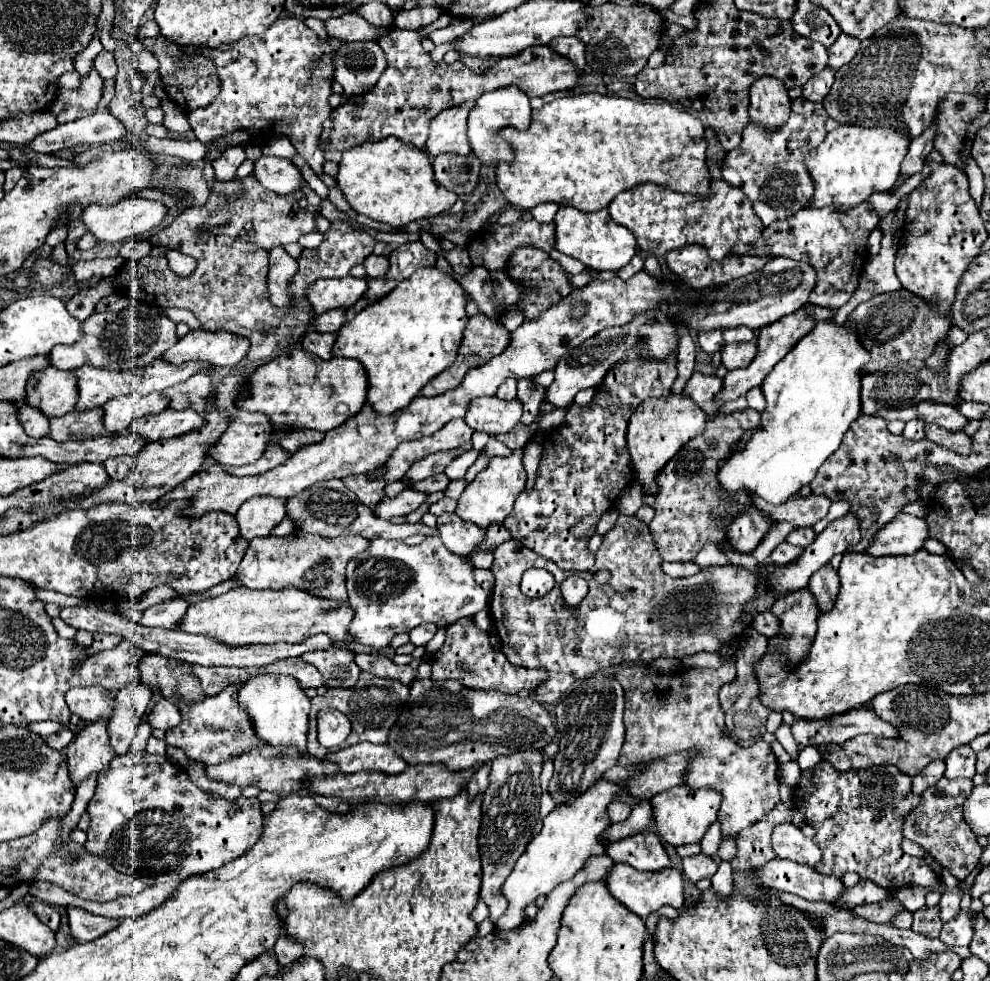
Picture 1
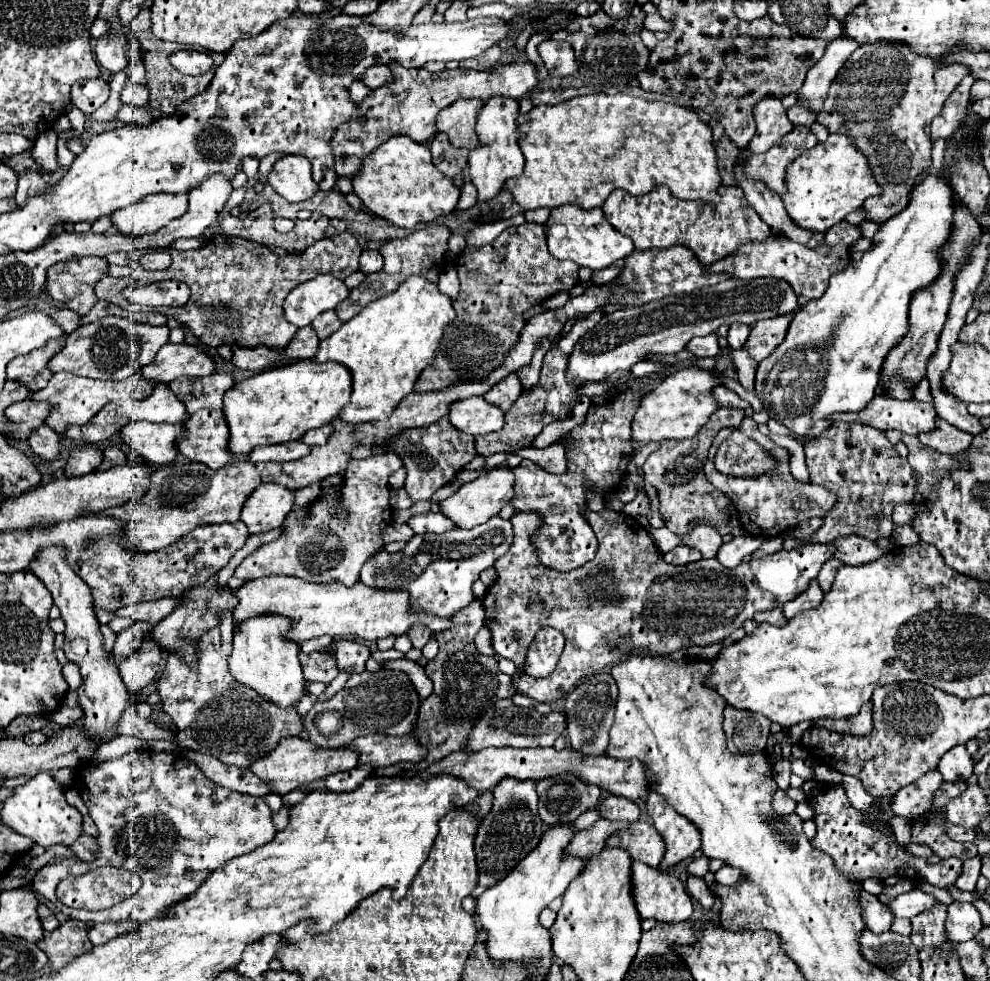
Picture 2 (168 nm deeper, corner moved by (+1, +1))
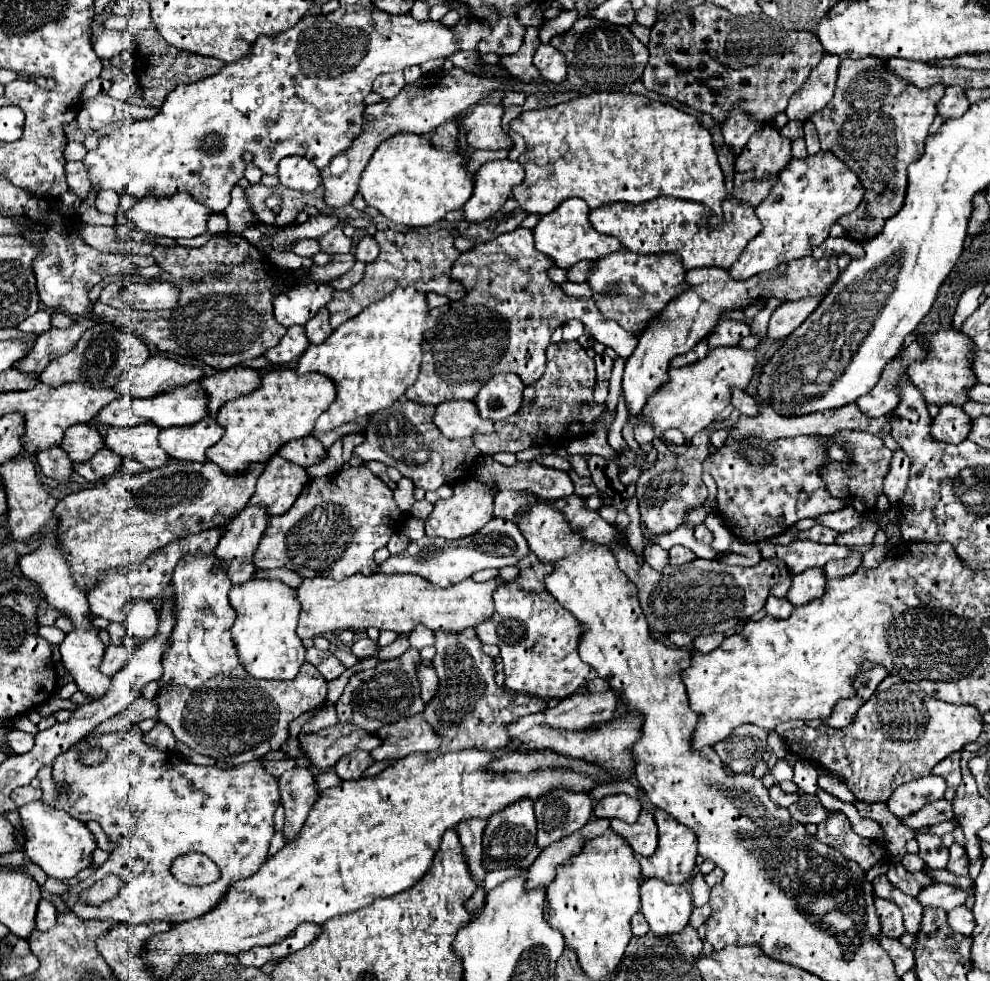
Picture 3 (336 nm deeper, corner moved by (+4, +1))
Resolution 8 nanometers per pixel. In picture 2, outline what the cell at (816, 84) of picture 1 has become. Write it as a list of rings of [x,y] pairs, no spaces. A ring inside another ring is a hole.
[[[793,105],[789,111],[787,111],[787,117],[793,125],[805,125],[805,127],[811,127],[815,123],[815,113],[809,113],[805,109],[801,109],[801,105]]]

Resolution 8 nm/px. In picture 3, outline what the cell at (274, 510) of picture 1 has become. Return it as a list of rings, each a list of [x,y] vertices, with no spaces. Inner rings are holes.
[[[274,455],[268,461],[266,471],[258,477],[256,493],[250,497],[248,505],[262,505],[268,517],[282,515],[294,505],[306,483],[308,475],[302,465],[294,465]]]

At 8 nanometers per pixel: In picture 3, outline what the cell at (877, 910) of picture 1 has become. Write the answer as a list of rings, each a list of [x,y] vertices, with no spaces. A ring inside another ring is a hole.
[[[932,883],[926,889],[920,891],[918,895],[918,903],[922,907],[940,907],[944,911],[950,911],[958,905],[962,905],[966,901],[966,897],[972,893],[970,891],[962,891],[954,885],[946,885],[946,883]]]

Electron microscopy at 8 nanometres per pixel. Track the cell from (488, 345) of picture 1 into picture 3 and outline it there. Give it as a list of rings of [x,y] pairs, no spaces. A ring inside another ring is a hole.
[[[526,227],[502,233],[462,253],[450,277],[464,287],[466,295],[430,311],[428,331],[422,343],[424,359],[420,375],[406,391],[406,397],[430,405],[440,405],[450,399],[472,401],[478,389],[498,373],[516,373],[524,385],[530,385],[544,373],[546,347],[550,345],[552,331],[570,319],[580,319],[596,341],[612,347],[622,359],[630,357],[634,345],[638,345],[638,337],[622,329],[616,321],[606,321],[592,299],[576,301],[568,297],[548,277],[550,267],[554,267],[554,261],[536,251],[532,231]]]

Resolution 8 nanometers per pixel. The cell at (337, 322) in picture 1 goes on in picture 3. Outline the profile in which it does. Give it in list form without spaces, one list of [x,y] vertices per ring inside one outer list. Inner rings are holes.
[[[320,309],[316,313],[316,317],[306,323],[304,329],[306,329],[306,335],[308,335],[310,343],[322,343],[332,333],[330,319],[328,319],[328,309]]]

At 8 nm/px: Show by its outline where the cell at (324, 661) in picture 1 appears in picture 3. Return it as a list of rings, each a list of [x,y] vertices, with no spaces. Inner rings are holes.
[[[362,637],[358,641],[354,641],[354,645],[350,647],[350,651],[358,657],[358,659],[364,659],[364,657],[370,657],[378,651],[378,645],[374,645],[368,637]]]

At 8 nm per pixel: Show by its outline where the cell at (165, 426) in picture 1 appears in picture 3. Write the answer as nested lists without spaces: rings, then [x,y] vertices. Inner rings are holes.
[[[142,423],[136,427],[108,427],[106,447],[120,457],[140,461],[148,469],[162,467],[168,457],[156,443],[160,429],[154,423]]]

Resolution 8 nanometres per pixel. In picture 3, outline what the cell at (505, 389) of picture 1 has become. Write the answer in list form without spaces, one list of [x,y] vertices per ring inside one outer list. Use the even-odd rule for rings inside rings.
[[[514,373],[492,377],[476,397],[480,415],[492,421],[502,421],[514,415],[522,403],[522,391],[524,383]]]

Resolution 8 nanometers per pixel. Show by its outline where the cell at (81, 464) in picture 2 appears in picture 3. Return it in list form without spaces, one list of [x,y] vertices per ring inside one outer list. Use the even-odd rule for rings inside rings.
[[[80,423],[72,425],[66,431],[60,447],[68,453],[68,459],[72,463],[86,463],[104,447],[104,439],[100,437],[94,425]]]

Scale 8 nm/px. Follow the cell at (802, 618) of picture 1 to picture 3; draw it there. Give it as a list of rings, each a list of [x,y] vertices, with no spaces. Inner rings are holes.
[[[806,569],[798,575],[794,575],[794,583],[792,589],[788,591],[786,599],[798,607],[798,605],[808,605],[810,601],[822,597],[826,587],[826,579],[822,569]]]

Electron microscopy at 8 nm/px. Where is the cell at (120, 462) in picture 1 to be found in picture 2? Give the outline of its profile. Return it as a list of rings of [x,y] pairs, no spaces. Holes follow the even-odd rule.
[[[107,447],[107,449],[105,449],[105,459],[103,459],[103,463],[97,467],[97,471],[107,471],[107,469],[111,469],[111,467],[125,465],[125,461],[127,461],[127,457],[125,457],[125,453],[123,453],[119,447]]]

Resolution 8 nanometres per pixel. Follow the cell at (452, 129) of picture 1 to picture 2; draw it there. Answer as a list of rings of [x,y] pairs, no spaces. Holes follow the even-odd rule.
[[[457,101],[449,105],[449,109],[441,111],[441,117],[437,117],[437,129],[449,135],[451,145],[475,149],[481,145],[475,133],[477,113],[481,107],[483,101]]]

